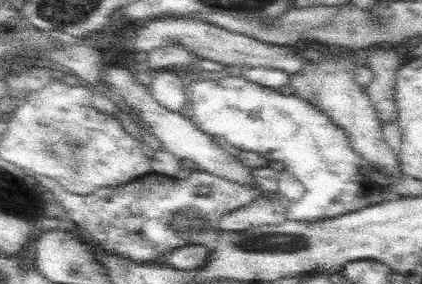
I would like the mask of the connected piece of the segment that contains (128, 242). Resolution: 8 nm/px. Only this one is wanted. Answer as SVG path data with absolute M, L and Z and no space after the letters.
M269 166L254 168L254 180L258 181L258 185L250 187L250 185L240 185L236 181L220 178L216 174L198 168L191 173L192 177L188 177L188 179L150 172L132 182L118 187L104 187L94 191L91 195L69 193L56 180L47 179L46 181L48 181L50 191L54 193L56 201L60 201L76 224L83 226L98 239L103 249L115 251L115 254L122 259L131 259L134 263L154 263L156 261L164 262L165 255L177 247L194 244L206 246L208 243L216 241L223 234L220 229L220 220L224 214L247 206L262 197L262 194L276 193L280 174L280 171Z

